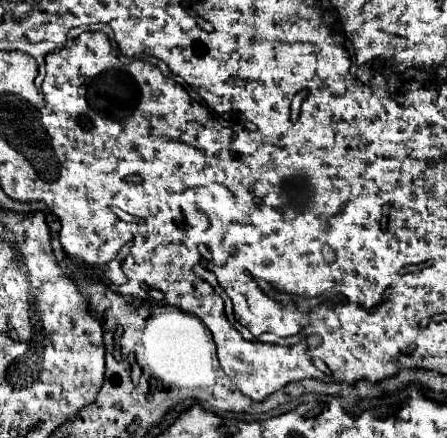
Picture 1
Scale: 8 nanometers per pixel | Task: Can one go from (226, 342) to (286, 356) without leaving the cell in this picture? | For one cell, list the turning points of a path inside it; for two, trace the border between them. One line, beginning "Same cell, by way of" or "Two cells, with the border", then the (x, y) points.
Same cell, by way of (255, 356)

